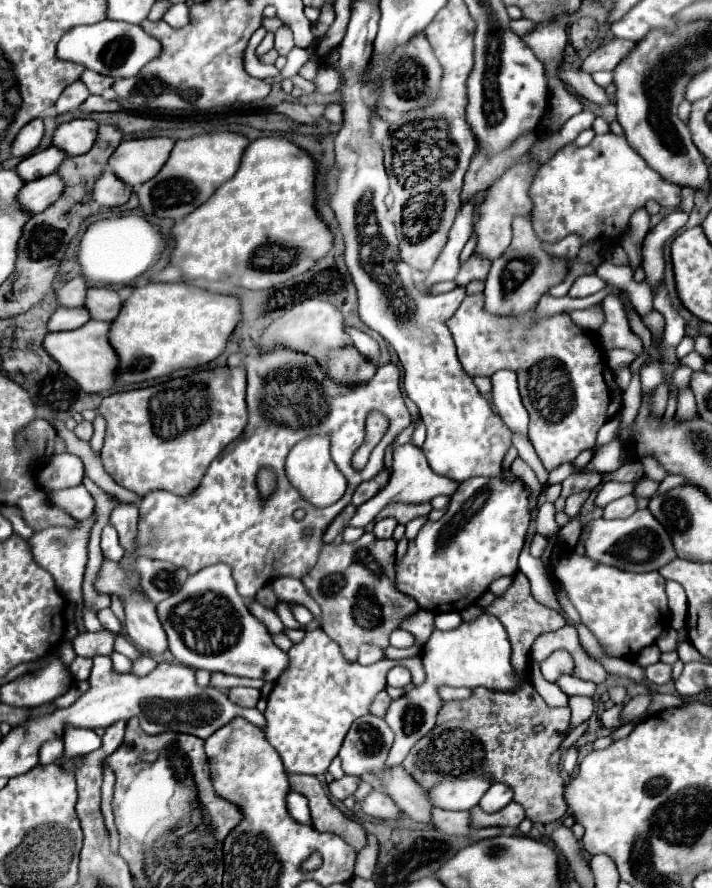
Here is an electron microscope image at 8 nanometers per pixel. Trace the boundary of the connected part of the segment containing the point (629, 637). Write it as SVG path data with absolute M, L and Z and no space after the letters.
M576 552L562 554L556 562L554 578L568 592L582 624L596 636L602 650L616 658L638 654L652 646L669 622L668 598L664 578L658 572L632 574L604 564L596 564Z

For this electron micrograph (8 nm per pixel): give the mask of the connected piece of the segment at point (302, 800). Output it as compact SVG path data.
M290 792L288 794L288 812L290 816L300 824L310 824L310 812L308 812L308 800L304 794Z

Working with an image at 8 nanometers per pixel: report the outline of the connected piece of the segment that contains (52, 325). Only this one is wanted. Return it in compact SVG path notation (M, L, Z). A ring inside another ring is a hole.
M84 306L80 308L58 308L50 322L48 322L48 330L50 332L60 332L60 330L74 330L74 328L80 328L84 326L86 322L90 322L90 314L88 310L84 310Z

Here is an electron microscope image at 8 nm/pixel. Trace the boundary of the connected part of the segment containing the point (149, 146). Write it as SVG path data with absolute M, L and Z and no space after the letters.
M166 136L124 140L108 160L108 168L128 186L140 186L160 172L172 146L174 140Z

